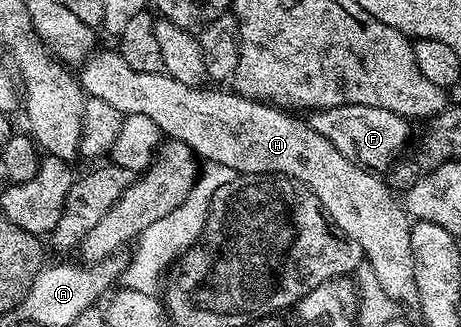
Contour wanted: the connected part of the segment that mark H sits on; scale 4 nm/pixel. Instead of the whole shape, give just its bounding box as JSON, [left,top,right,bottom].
[80,50,416,307]

